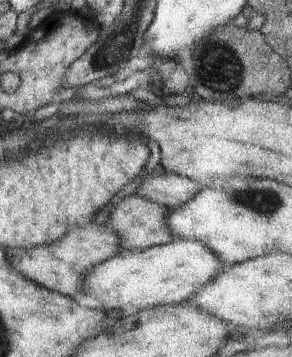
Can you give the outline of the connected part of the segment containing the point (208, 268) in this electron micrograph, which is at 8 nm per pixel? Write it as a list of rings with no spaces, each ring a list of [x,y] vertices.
[[[178,239],[165,245],[158,245],[143,251],[124,250],[111,259],[105,260],[94,268],[85,278],[86,292],[98,298],[104,306],[118,308],[122,304],[130,304],[134,308],[152,308],[191,301],[195,294],[207,284],[216,280],[224,270],[220,257],[206,244],[197,240]]]

